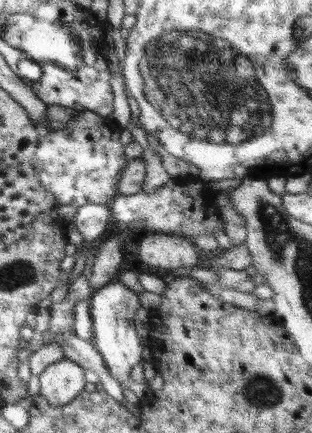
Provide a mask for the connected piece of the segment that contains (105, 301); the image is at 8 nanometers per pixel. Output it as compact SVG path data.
M117 277L105 287L97 291L89 301L91 303L90 318L92 319L93 344L105 360L111 375L121 384L122 389L129 389L141 398L147 391L147 385L134 382L129 377L132 367L142 360L141 352L144 346L143 341L136 334L136 327L133 323L137 311L141 308L136 291L127 287Z

